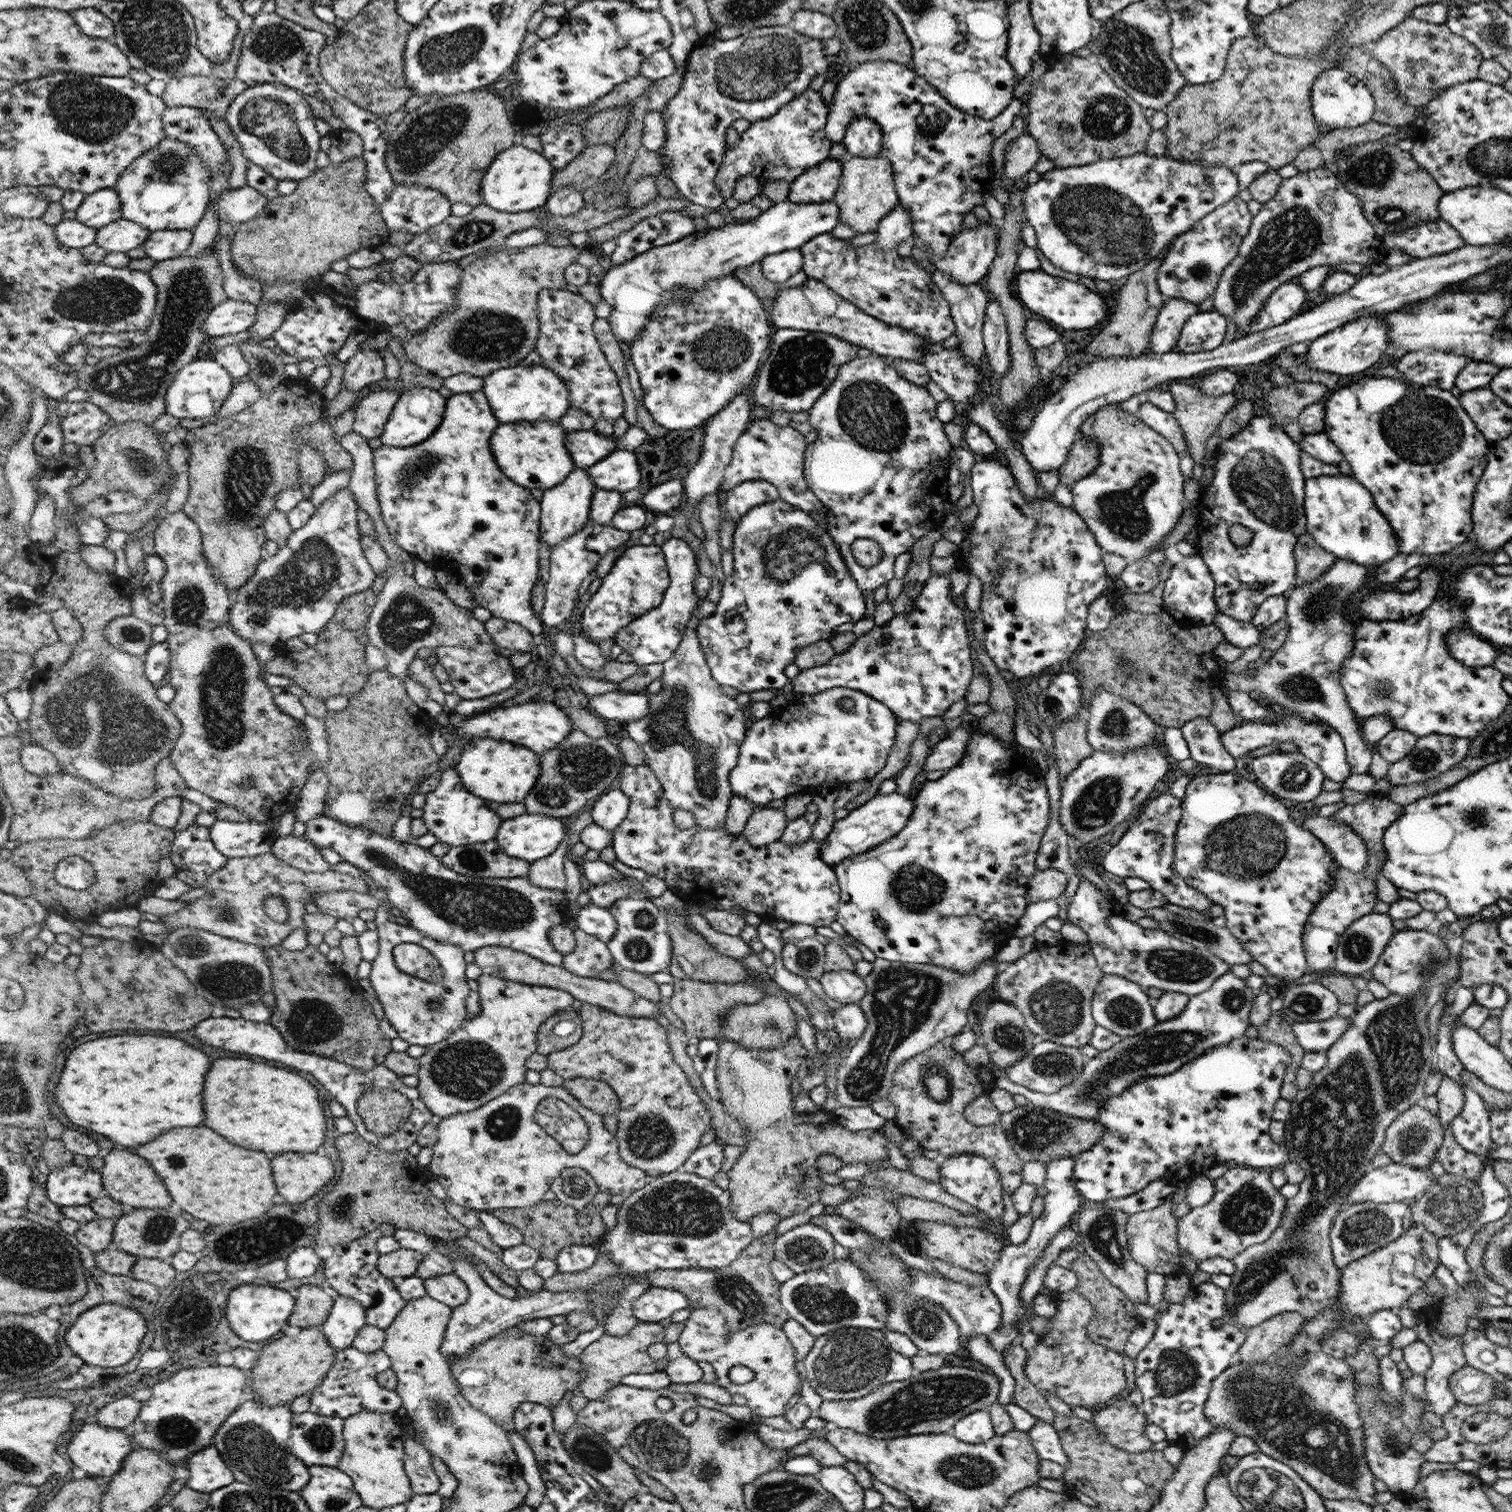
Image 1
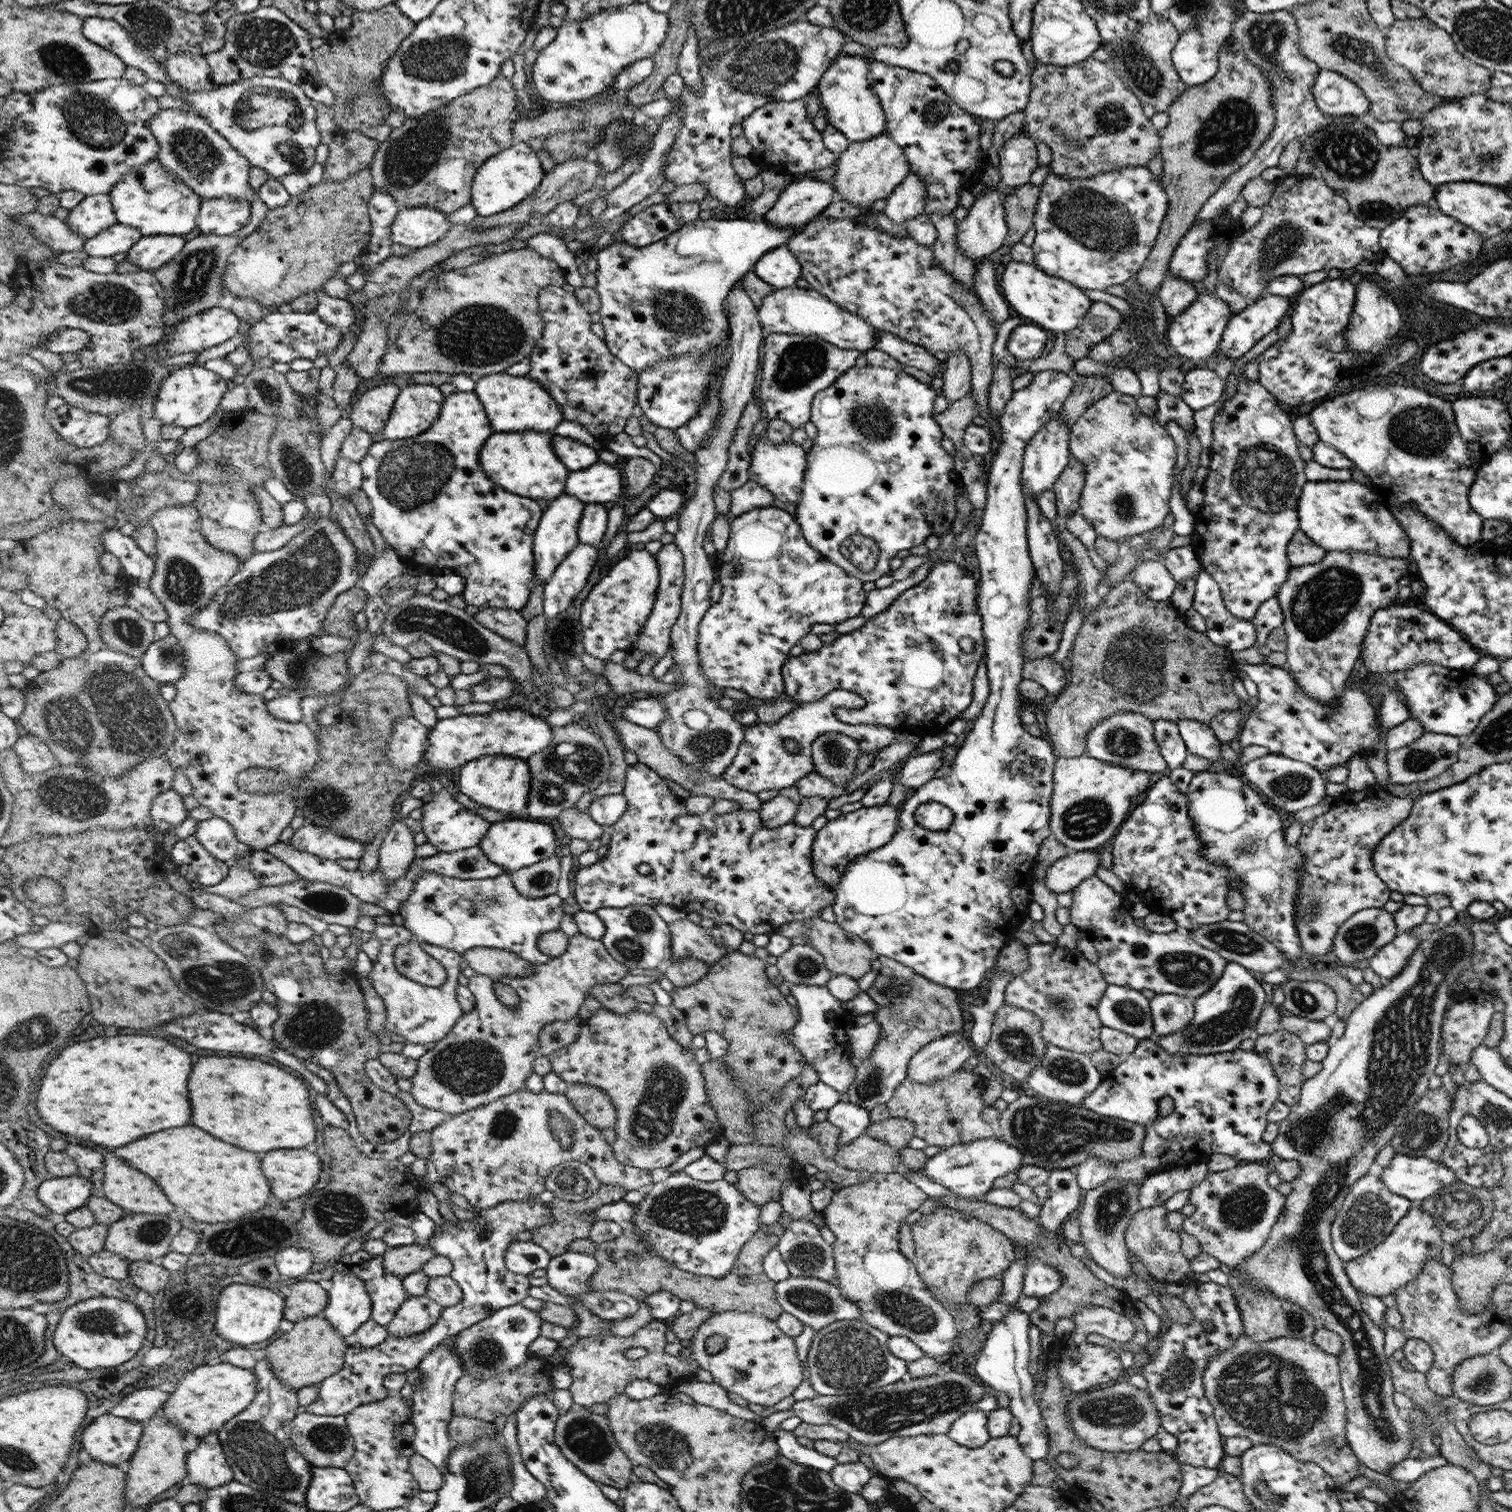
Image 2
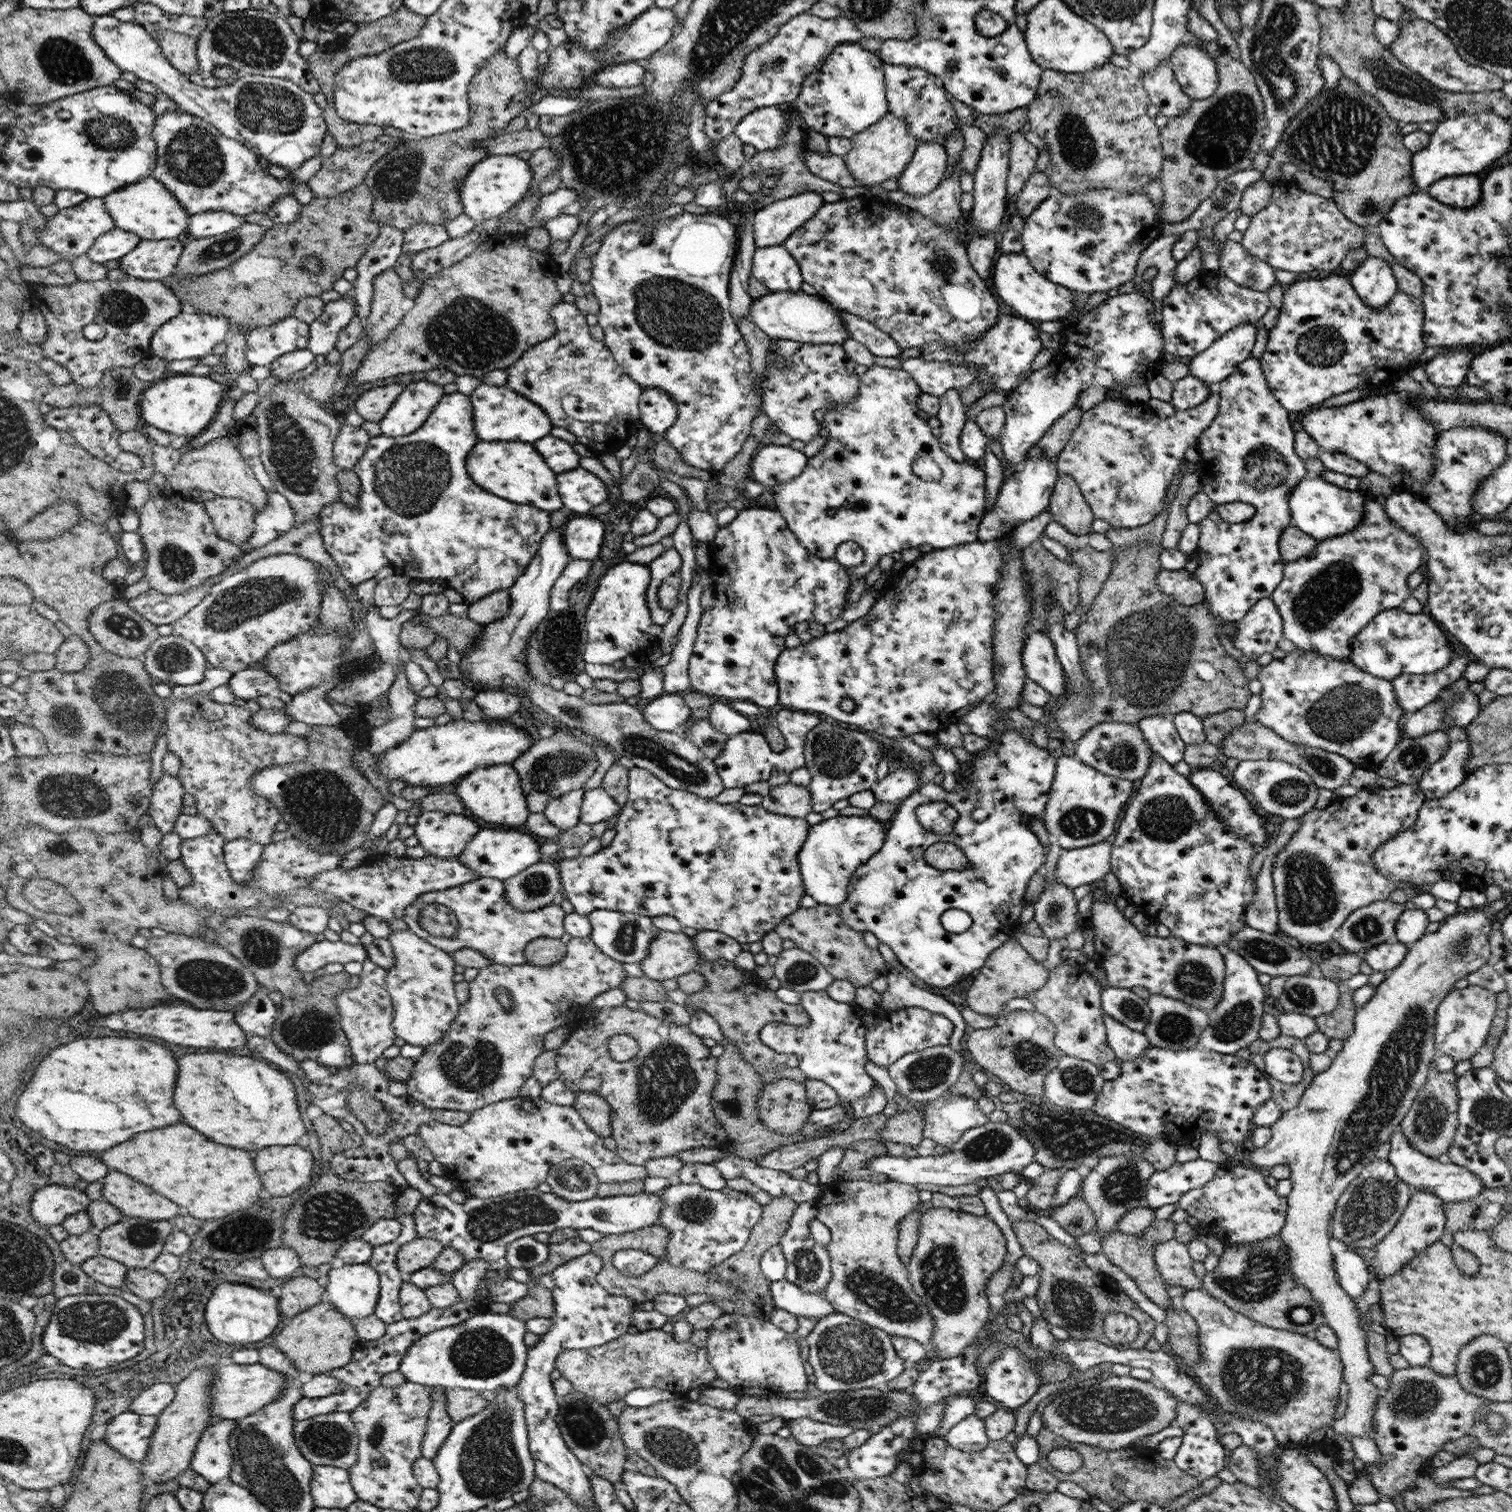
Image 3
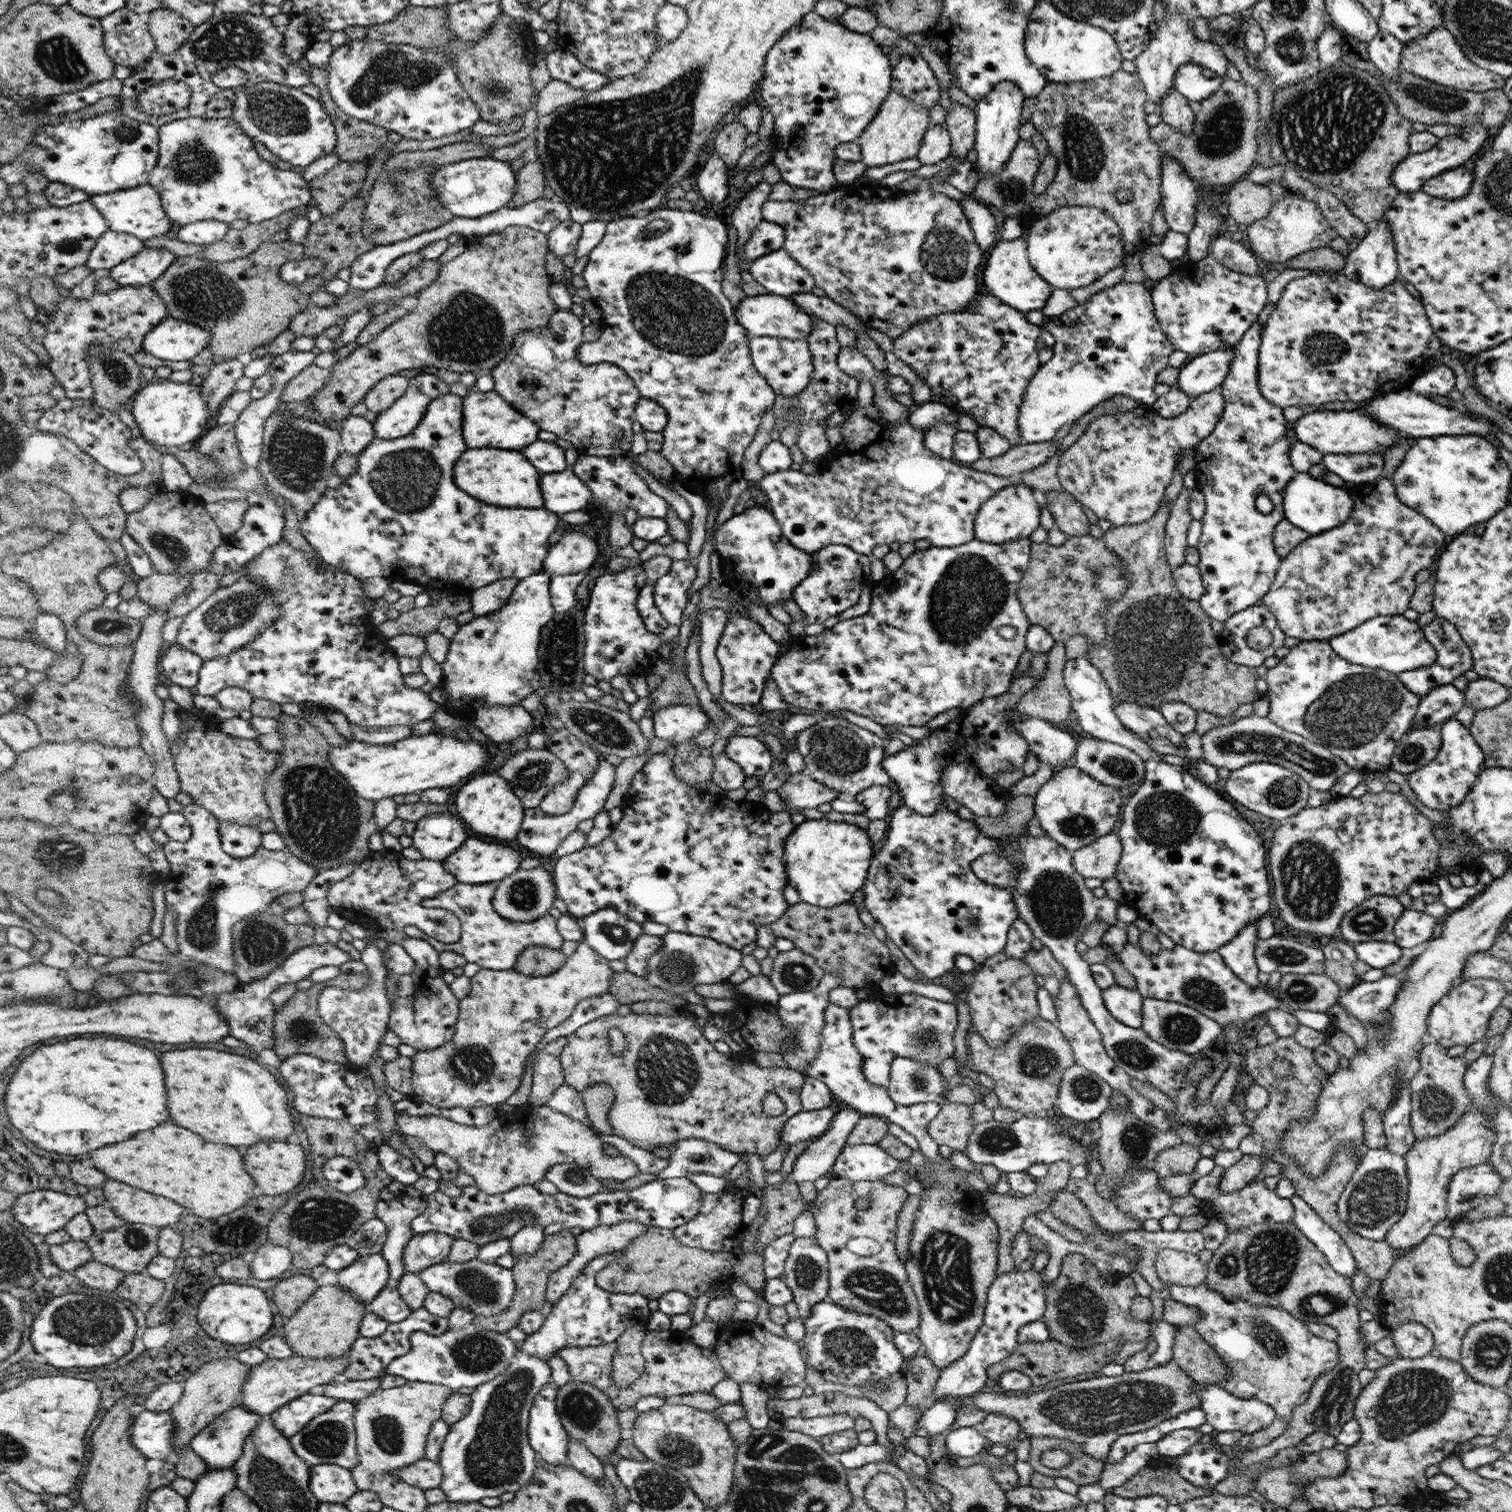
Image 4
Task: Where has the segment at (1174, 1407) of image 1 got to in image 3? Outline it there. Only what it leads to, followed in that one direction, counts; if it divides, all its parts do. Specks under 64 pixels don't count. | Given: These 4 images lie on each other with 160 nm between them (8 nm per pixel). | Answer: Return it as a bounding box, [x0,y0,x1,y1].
[1173,1400,1229,1481]

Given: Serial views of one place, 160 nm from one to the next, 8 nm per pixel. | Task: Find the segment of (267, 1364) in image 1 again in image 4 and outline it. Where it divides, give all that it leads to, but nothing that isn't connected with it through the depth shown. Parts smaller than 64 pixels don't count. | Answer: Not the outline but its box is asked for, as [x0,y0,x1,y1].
[282,1284,367,1357]

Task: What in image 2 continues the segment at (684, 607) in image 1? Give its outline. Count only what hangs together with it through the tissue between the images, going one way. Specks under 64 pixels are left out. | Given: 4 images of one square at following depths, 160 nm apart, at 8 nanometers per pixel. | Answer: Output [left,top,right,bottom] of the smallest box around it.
[636,543,686,660]

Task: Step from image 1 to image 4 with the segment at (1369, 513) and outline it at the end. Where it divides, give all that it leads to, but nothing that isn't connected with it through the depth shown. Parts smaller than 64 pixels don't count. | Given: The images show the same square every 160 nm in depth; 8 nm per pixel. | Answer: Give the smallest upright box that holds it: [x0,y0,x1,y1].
[1283,473,1352,535]

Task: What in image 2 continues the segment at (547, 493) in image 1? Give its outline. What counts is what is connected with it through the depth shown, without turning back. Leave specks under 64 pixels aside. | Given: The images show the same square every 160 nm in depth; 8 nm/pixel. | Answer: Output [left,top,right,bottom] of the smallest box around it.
[534,491,585,583]

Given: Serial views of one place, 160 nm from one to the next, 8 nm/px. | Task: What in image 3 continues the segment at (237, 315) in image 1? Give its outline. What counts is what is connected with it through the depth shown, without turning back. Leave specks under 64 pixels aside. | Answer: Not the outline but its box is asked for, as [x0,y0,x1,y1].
[153,313,230,360]

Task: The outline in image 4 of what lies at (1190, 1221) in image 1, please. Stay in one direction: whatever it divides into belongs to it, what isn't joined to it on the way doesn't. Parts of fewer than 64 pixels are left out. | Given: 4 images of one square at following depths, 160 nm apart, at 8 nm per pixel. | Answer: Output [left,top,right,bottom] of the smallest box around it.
[1190,1165,1294,1232]

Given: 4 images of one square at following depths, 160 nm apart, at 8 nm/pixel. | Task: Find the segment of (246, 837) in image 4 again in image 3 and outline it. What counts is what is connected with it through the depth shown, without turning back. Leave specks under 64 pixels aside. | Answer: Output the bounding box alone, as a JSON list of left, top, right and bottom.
[222,838,263,885]

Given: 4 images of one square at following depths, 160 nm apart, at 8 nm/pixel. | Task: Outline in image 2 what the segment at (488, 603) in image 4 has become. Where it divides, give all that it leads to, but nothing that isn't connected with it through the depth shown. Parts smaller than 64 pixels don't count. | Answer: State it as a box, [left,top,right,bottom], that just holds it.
[473,607,527,646]

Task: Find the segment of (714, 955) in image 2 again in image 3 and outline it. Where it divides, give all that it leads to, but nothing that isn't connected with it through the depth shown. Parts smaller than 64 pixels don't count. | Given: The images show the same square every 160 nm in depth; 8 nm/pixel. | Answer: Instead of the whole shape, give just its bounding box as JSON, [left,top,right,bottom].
[640,931,698,981]

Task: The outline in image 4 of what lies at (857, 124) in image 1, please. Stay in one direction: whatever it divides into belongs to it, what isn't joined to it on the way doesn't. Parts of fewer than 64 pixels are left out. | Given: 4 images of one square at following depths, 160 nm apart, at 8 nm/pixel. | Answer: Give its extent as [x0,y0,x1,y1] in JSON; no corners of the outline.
[759,11,894,193]

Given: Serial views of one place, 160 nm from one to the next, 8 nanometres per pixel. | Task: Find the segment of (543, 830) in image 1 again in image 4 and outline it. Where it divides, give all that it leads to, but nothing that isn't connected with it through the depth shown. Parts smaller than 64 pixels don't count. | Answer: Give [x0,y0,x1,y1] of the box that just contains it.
[442,836,524,885]

